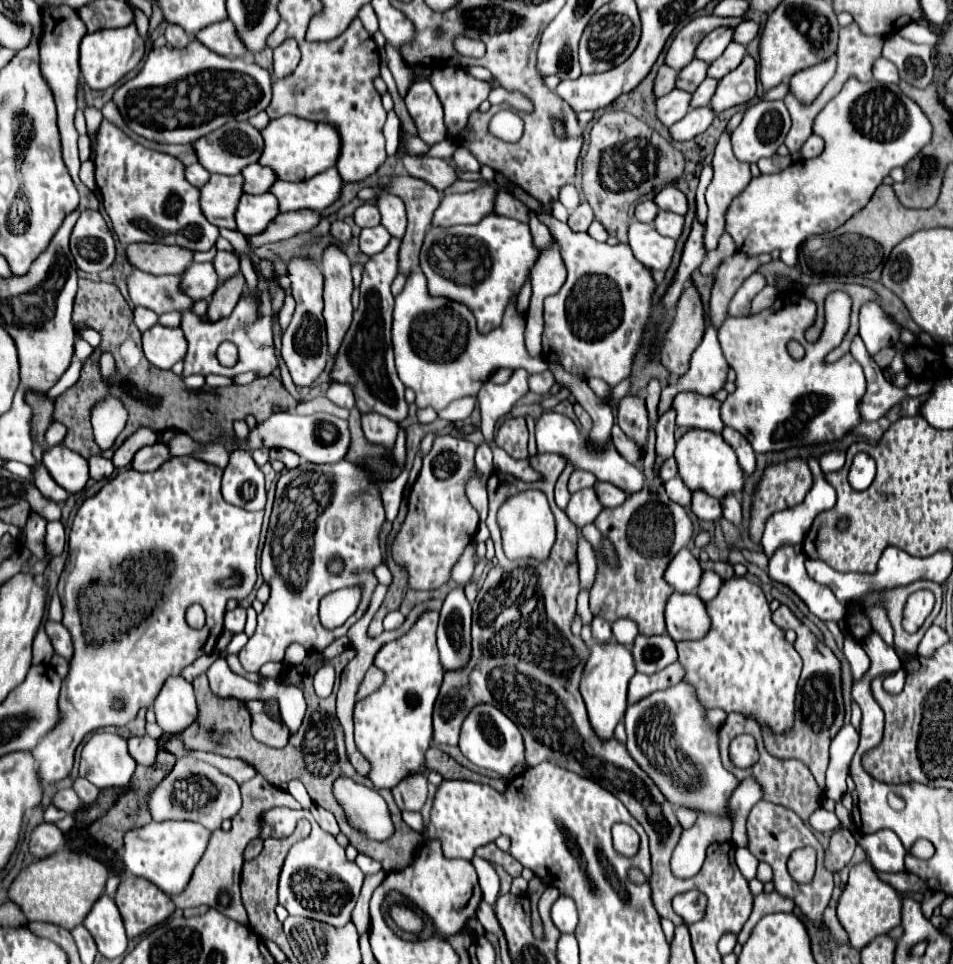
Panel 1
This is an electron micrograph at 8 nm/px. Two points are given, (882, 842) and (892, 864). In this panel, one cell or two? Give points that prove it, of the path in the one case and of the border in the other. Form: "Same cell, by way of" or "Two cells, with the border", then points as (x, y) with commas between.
Same cell, by way of (898, 850), (894, 864)

